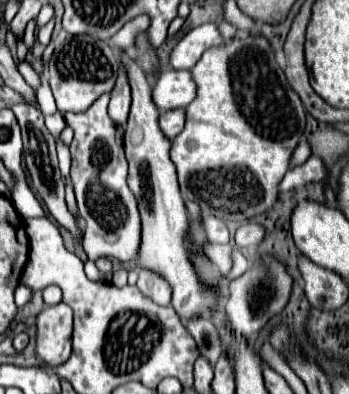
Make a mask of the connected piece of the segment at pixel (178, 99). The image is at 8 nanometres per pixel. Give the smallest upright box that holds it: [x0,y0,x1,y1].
[153,69,195,111]

